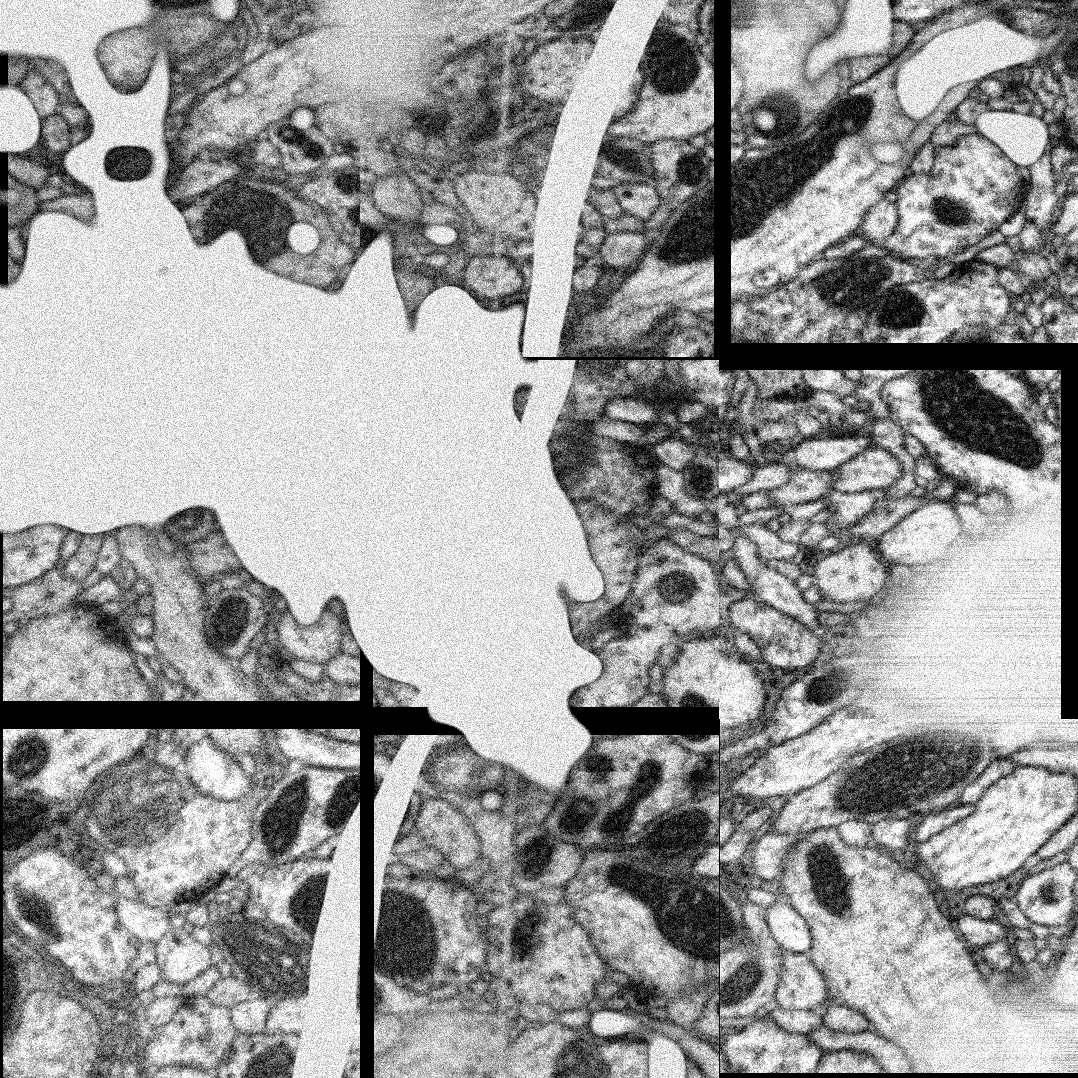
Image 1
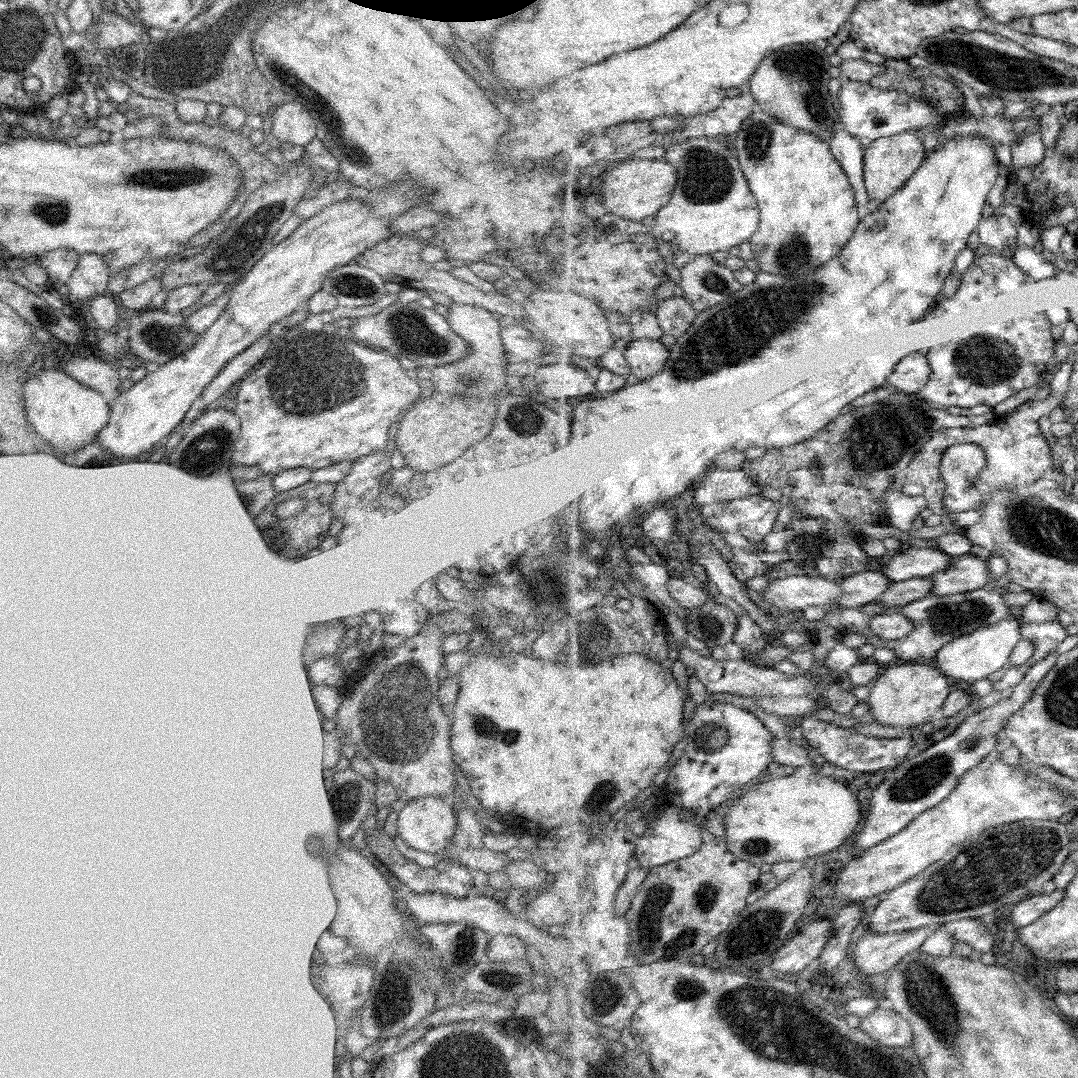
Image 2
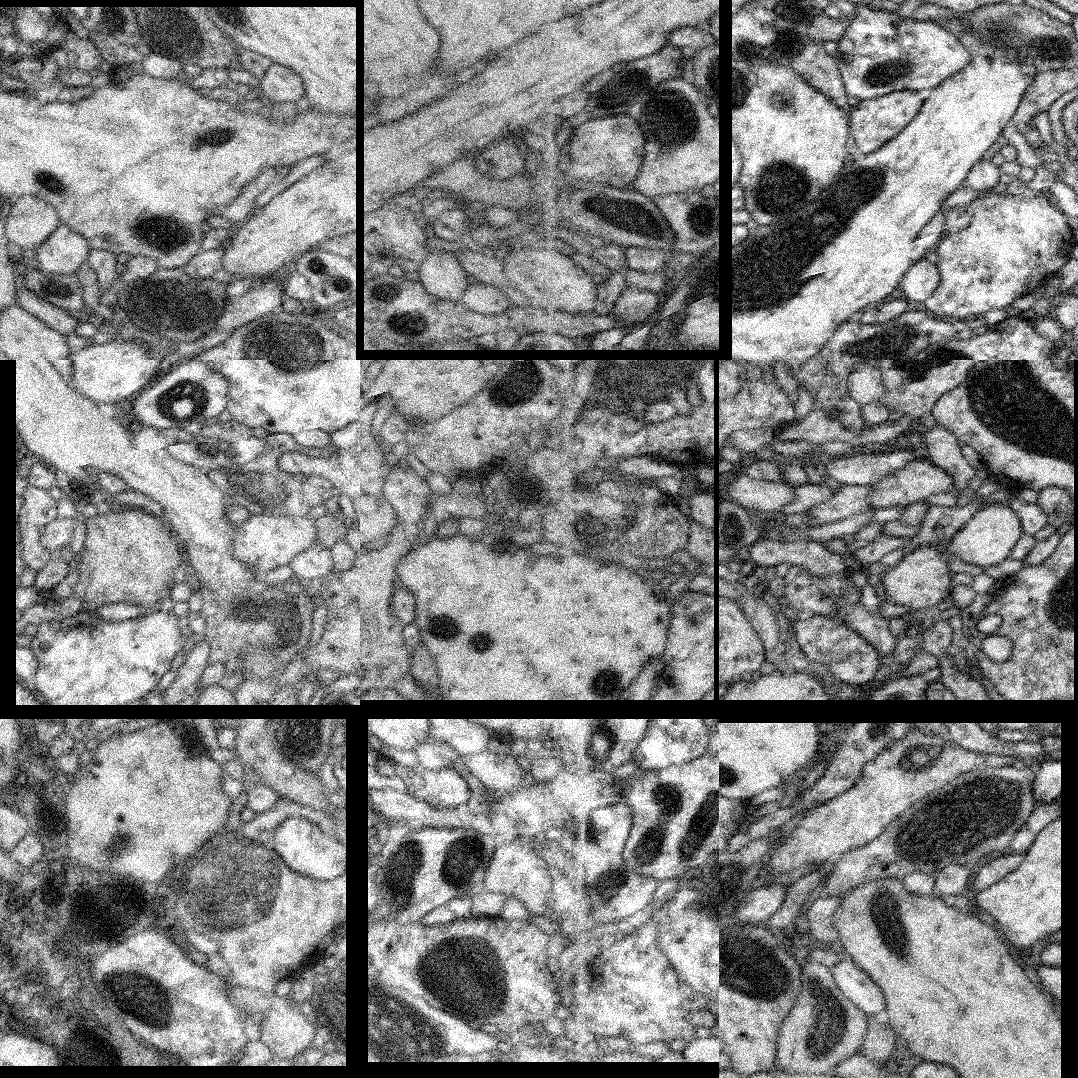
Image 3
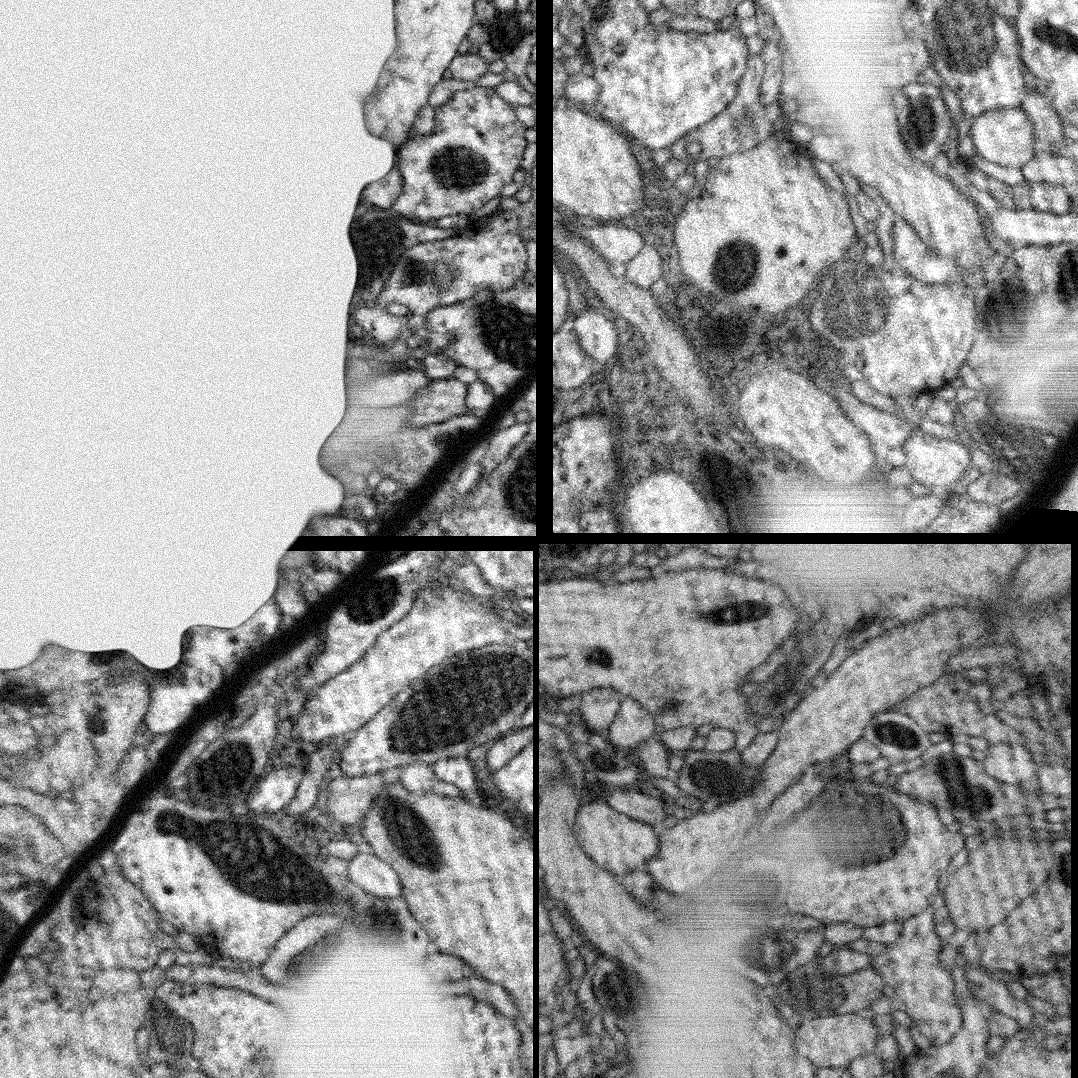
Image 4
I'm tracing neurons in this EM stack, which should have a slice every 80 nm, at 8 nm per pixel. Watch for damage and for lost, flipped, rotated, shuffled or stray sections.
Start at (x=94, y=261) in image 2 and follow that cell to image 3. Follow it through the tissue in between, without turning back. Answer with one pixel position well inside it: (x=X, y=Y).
(x=63, y=252)

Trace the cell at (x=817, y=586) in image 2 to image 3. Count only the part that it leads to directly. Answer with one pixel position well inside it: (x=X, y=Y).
(x=765, y=496)

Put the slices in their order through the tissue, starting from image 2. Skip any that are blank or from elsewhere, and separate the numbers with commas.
2, 4, 1, 3

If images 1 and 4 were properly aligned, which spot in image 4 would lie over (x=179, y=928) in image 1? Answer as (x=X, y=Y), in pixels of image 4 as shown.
(x=922, y=427)

